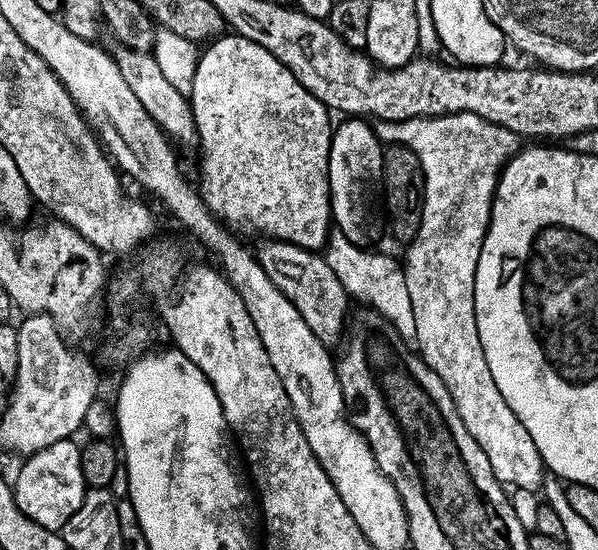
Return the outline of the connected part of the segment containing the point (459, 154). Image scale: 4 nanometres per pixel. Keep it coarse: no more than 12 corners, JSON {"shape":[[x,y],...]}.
{"shape":[[477,114],[375,120],[421,158],[403,264],[417,351],[504,486],[543,459],[481,350],[477,258],[521,138]]}

